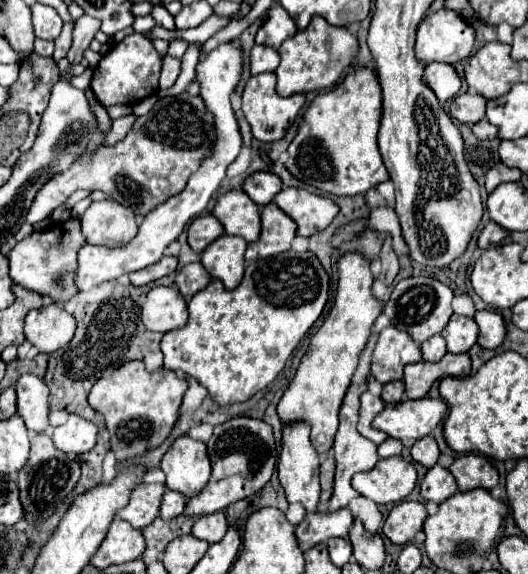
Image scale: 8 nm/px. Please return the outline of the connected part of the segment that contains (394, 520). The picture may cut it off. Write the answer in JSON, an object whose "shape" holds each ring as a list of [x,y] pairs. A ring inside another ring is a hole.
{"shape":[[[401,501],[391,509],[383,525],[383,533],[389,537],[391,543],[403,545],[409,543],[415,537],[415,533],[423,529],[425,519],[427,519],[427,509],[423,503]]]}

